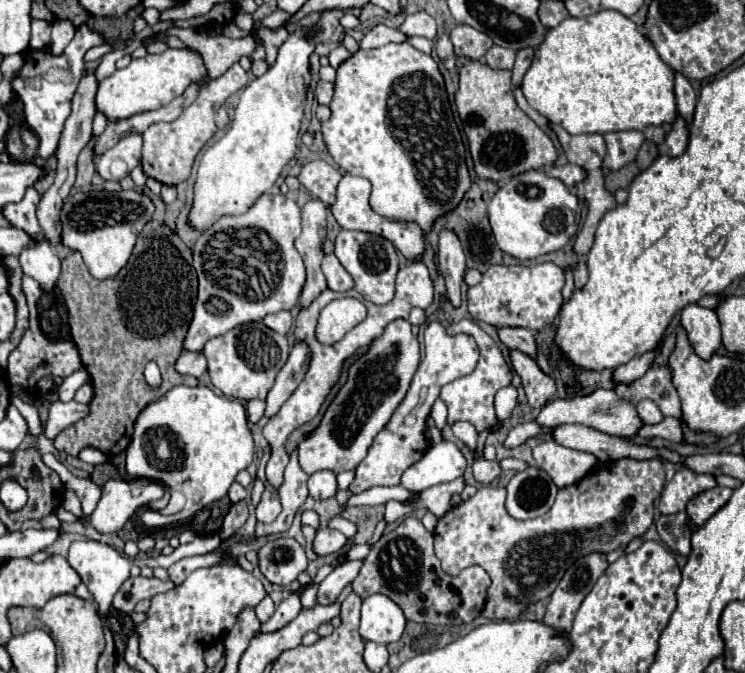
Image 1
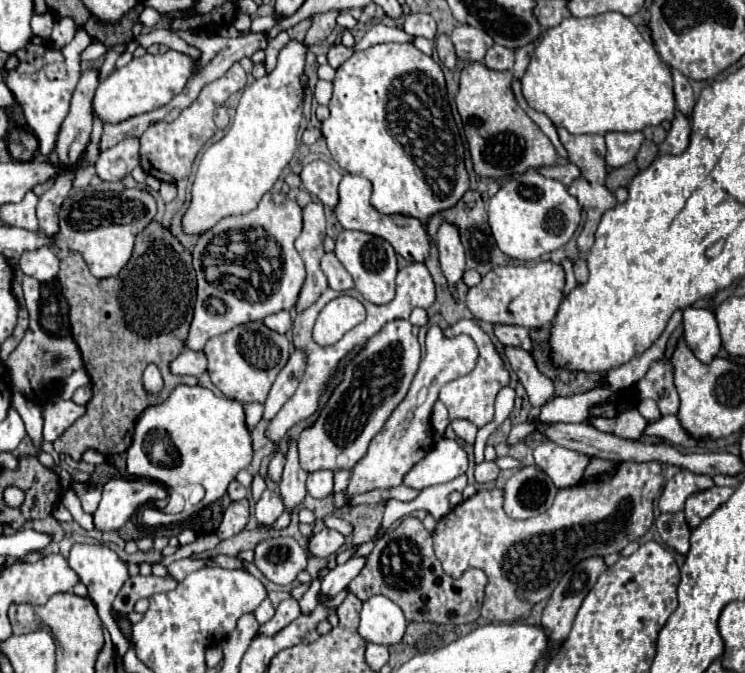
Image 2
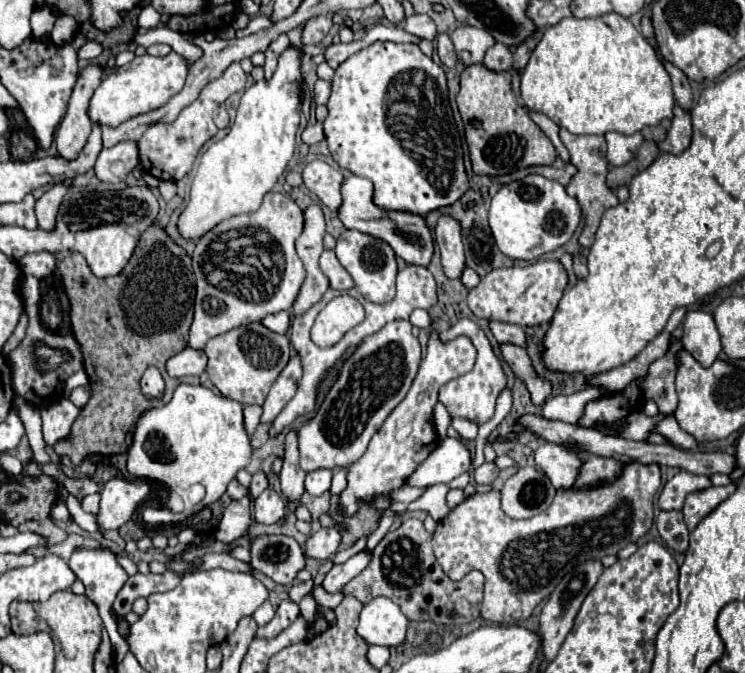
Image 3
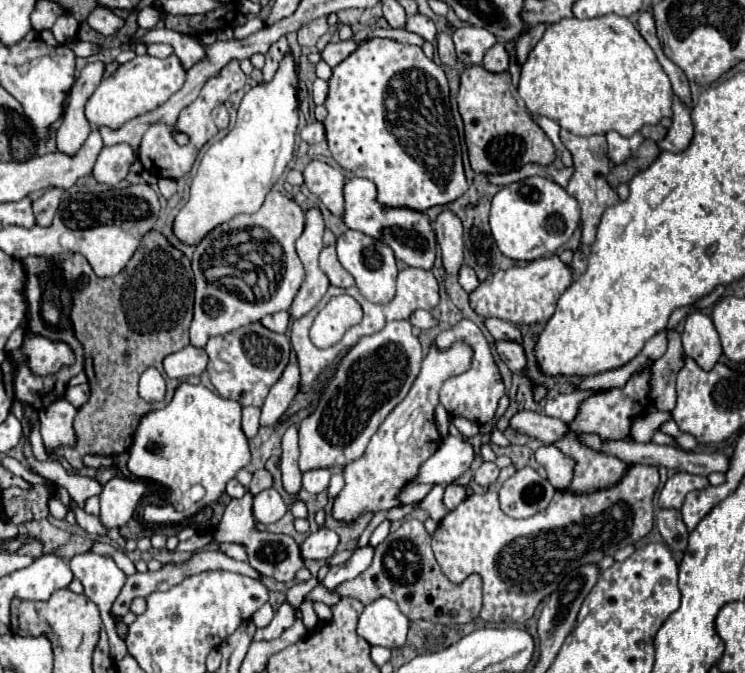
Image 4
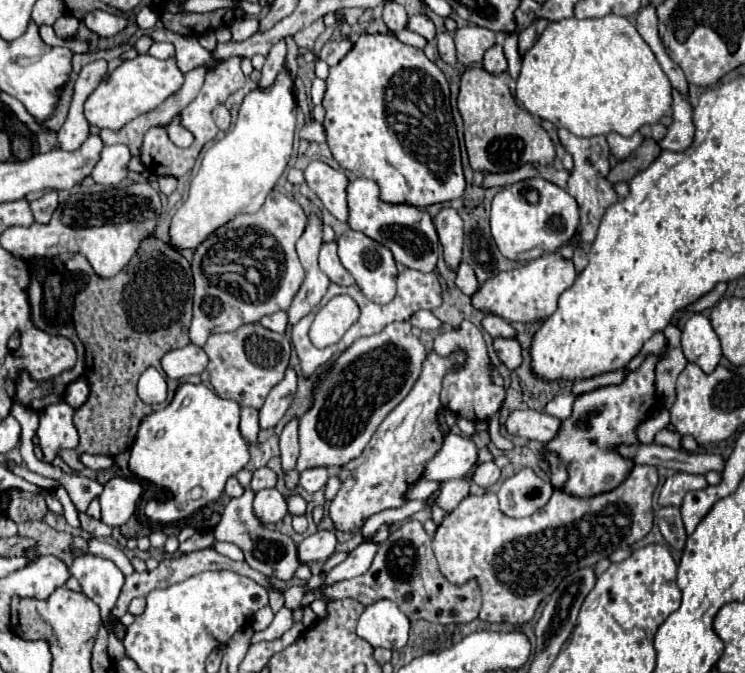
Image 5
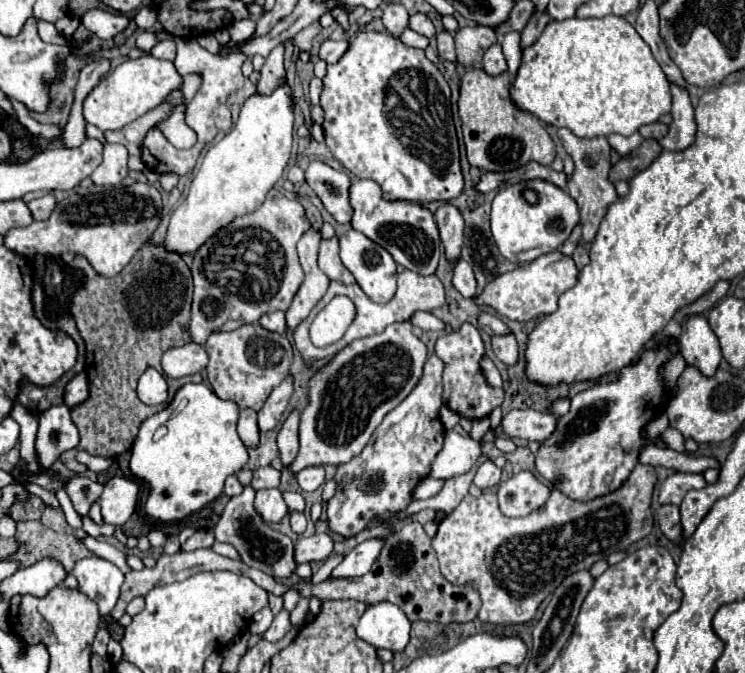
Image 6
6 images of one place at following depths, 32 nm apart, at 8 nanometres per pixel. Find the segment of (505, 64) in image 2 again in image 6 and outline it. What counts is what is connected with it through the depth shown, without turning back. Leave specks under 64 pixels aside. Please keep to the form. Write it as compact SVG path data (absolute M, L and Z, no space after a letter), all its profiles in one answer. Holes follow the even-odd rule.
M494 44L494 46L490 46L490 48L484 52L482 68L484 68L484 72L490 74L490 76L498 76L498 74L502 74L502 72L508 70L500 44Z

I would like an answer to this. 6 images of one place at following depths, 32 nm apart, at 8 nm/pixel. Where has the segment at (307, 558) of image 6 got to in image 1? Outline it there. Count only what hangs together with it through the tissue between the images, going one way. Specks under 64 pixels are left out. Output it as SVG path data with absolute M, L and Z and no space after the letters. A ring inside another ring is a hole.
M322 528L316 532L312 548L318 556L328 556L328 554L340 552L346 542L348 542L348 538L342 532L332 530L332 528Z

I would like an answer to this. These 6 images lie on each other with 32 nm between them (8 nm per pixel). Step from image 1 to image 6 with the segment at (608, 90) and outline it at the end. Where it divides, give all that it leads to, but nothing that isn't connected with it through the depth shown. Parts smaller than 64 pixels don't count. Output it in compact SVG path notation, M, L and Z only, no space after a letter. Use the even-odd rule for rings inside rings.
M604 16L604 18L568 18L568 20L550 20L548 26L544 28L544 32L540 34L540 38L522 50L522 64L516 72L516 78L514 78L514 84L510 86L510 98L512 102L520 108L520 110L526 110L530 112L532 116L540 118L542 122L554 126L554 128L568 128L572 130L576 136L582 136L582 138L592 138L592 136L608 136L608 134L622 134L622 136L630 136L632 132L636 132L642 124L652 124L656 122L662 114L670 112L670 104L672 104L672 96L670 96L670 82L666 78L666 74L662 72L662 68L658 66L658 62L652 58L652 52L650 52L650 46L638 36L638 32L634 30L634 26L624 20L622 16Z

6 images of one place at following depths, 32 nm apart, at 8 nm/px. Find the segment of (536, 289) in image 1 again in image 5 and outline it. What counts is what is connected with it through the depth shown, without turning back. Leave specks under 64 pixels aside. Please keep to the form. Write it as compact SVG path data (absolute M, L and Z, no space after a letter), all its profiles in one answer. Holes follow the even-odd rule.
M552 252L546 256L540 256L526 266L500 272L498 276L484 282L484 286L472 296L472 304L482 312L492 312L500 318L506 318L510 322L532 322L532 320L544 320L556 310L558 298L564 290L568 290L578 272L574 268L572 260L566 260L560 256L560 252Z

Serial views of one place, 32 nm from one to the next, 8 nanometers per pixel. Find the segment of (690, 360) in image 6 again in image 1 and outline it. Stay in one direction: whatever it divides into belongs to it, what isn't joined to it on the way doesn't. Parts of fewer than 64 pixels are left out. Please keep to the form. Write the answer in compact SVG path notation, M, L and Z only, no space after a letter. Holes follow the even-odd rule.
M688 304L682 310L682 326L688 332L688 342L692 342L692 348L696 354L704 360L712 358L716 350L720 348L720 322L712 308L702 308L698 304Z

